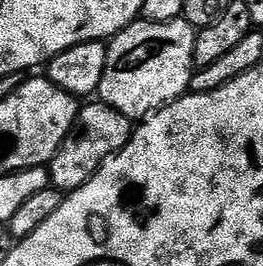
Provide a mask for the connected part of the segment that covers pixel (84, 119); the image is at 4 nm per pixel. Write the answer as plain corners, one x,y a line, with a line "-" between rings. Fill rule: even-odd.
99,99
82,104
73,129
63,139
59,151
55,151
55,155
49,160
47,168
50,186
68,195
74,189
86,185
109,157
114,157
123,147
127,147
134,128
131,118
115,111
115,107
104,105
-
93,103
94,105
89,105

